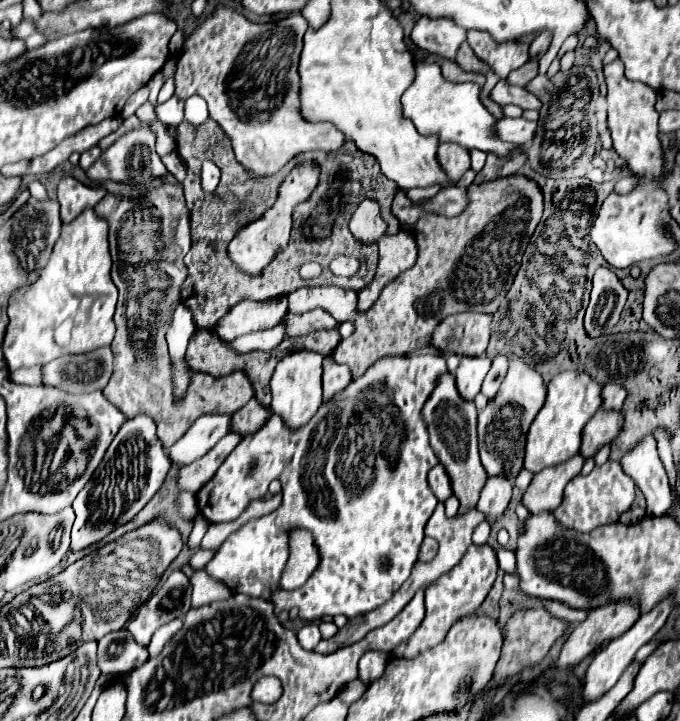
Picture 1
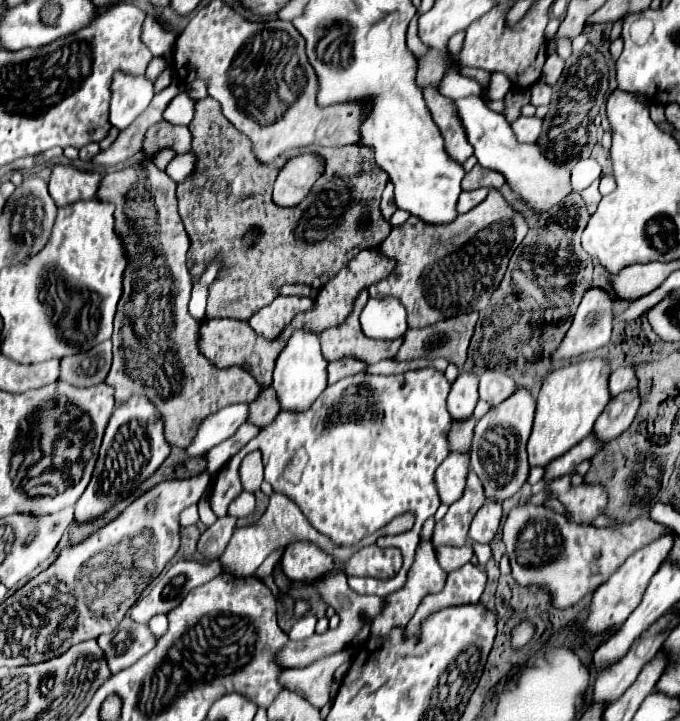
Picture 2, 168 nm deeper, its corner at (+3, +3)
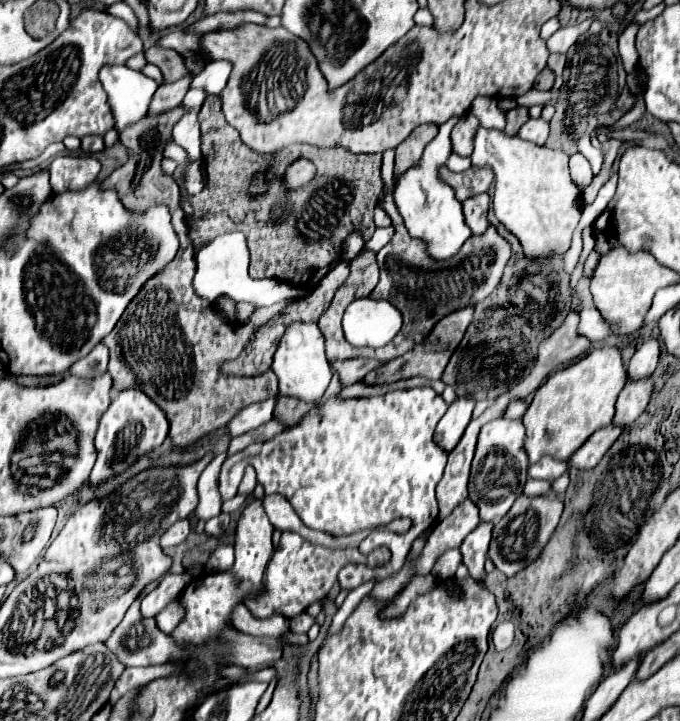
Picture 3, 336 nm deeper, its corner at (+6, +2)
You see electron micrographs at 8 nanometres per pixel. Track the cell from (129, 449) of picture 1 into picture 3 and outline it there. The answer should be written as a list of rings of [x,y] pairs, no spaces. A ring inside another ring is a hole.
[[[124,389],[118,393],[118,397],[110,403],[106,413],[100,419],[100,427],[96,433],[96,449],[98,459],[90,475],[90,483],[96,485],[114,473],[120,473],[128,469],[136,457],[156,449],[162,445],[162,441],[168,435],[168,419],[166,413],[150,399],[146,393],[138,389]]]

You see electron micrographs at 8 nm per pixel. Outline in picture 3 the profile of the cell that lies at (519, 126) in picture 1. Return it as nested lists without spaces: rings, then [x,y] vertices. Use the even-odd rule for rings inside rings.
[[[528,119],[528,123],[522,125],[518,137],[524,141],[532,141],[536,145],[544,145],[548,139],[548,123],[544,119]]]

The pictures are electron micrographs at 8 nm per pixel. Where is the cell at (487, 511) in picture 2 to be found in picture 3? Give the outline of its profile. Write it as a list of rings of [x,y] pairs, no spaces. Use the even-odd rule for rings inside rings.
[[[480,523],[478,529],[474,529],[474,533],[470,533],[470,537],[466,537],[466,541],[460,545],[462,563],[476,583],[484,581],[484,561],[490,539],[492,539],[492,525]]]

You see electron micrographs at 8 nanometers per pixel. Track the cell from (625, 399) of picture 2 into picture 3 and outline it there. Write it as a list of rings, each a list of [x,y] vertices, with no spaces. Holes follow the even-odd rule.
[[[650,377],[628,381],[626,389],[622,389],[622,393],[616,401],[614,423],[630,425],[632,421],[636,421],[640,417],[640,413],[646,409],[652,393],[654,393],[654,381]]]

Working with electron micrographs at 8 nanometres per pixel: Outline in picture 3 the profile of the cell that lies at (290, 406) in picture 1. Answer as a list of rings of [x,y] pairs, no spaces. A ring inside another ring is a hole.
[[[292,323],[286,329],[286,333],[274,353],[272,371],[276,373],[276,377],[280,381],[280,395],[296,397],[302,401],[320,401],[320,397],[324,395],[324,391],[332,379],[332,367],[326,359],[324,337],[316,323]]]

